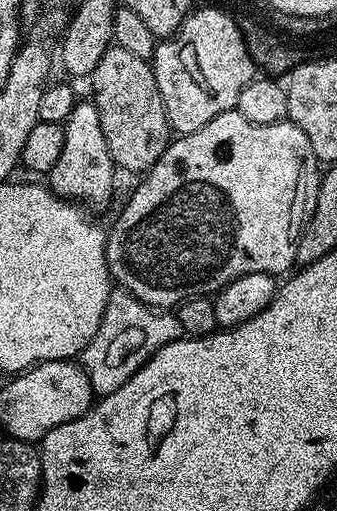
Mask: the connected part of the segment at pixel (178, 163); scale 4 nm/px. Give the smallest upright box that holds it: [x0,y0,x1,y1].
[107,111,321,311]

